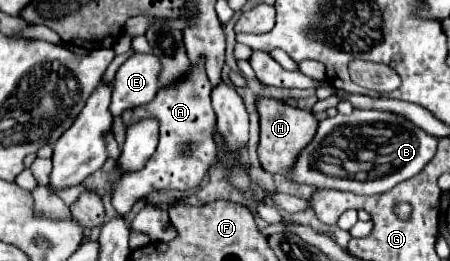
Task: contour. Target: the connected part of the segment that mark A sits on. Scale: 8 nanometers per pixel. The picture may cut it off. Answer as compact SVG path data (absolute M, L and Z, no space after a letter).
M200 61L200 65L194 65L188 77L184 77L180 83L176 83L170 89L160 89L152 103L130 109L122 115L126 125L132 125L144 117L156 117L160 123L160 143L156 153L146 163L146 167L140 171L122 173L112 183L112 207L122 217L128 217L134 203L152 191L194 189L202 181L210 165L218 161L220 147L212 139L212 131L216 129L216 113L212 111L212 105L210 105L210 91L212 91L212 85Z

